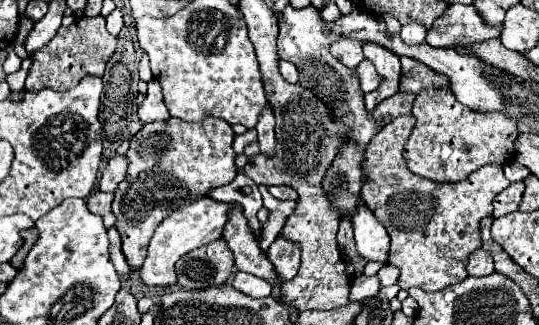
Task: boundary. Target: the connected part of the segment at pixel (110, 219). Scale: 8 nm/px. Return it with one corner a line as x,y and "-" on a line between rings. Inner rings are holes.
94,193
94,195
90,195
88,199
86,199
86,205
88,205
88,209
92,211
92,213
96,213
96,215
102,215
102,219
104,219
104,227
106,229
110,229
114,223
116,223
116,215
112,213
112,209
110,209
110,203
112,203
112,193

